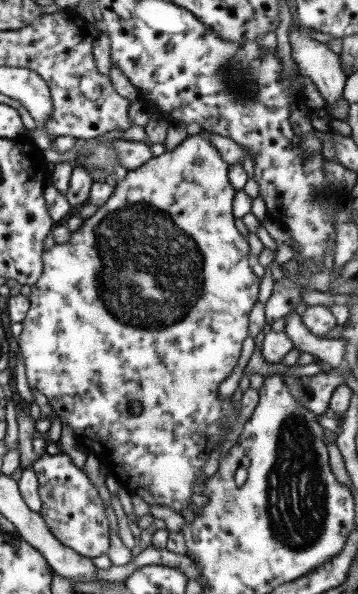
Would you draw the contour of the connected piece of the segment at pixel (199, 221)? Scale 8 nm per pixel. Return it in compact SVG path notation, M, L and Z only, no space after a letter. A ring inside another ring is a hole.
M203 130L199 134L188 135L171 152L165 151L160 156L153 157L136 170L122 172L121 179L114 186L114 194L106 205L101 206L91 218L84 220L68 242L55 243L52 249L44 251L43 272L38 282L31 286L29 311L22 322L22 333L17 339L29 387L37 389L48 398L48 403L60 418L61 424L70 426L79 443L100 459L102 466L107 467L108 474L114 475L132 496L138 495L149 505L164 505L180 514L184 508L195 507L190 499L192 485L206 478L202 474L202 467L216 449L218 437L225 435L227 438L229 429L237 422L239 404L232 406L231 398L220 400L218 386L238 363L242 342L249 335L249 314L258 302L261 281L252 271L249 242L235 227L233 200L237 192L229 181L229 164L222 159L205 132ZM132 401L141 403L141 413L134 413ZM222 423L227 423L226 430L220 429Z

